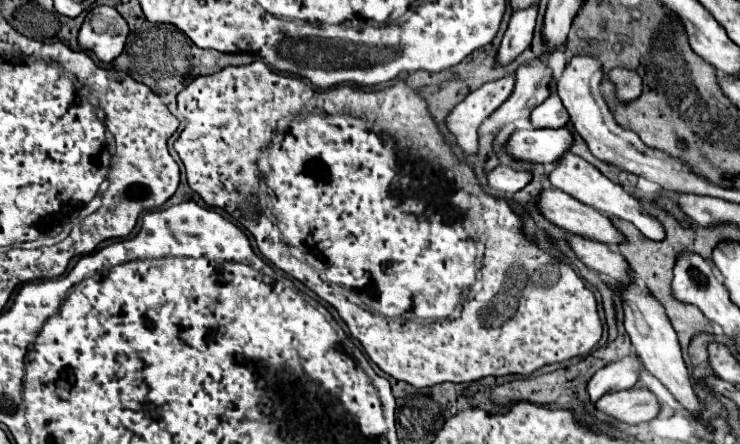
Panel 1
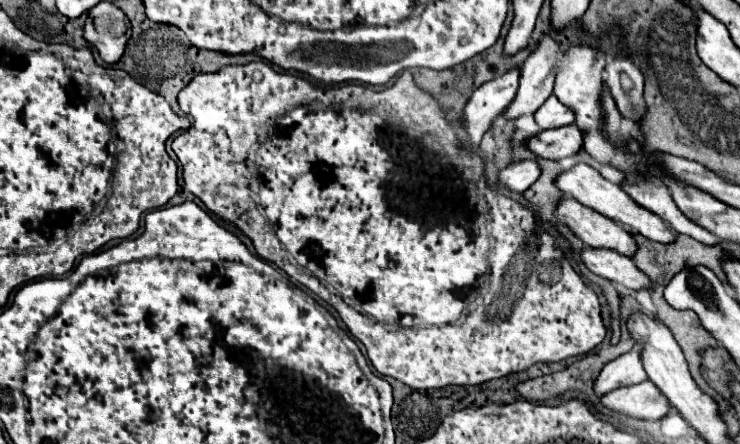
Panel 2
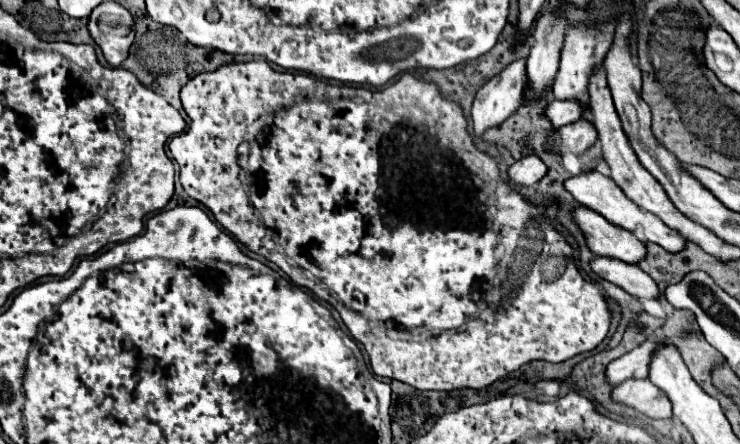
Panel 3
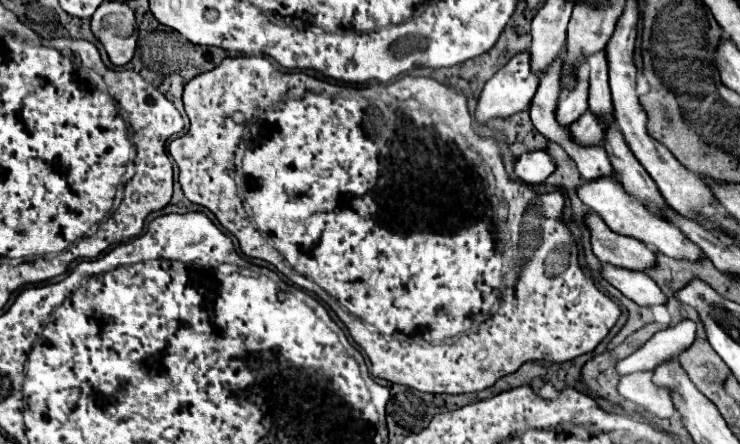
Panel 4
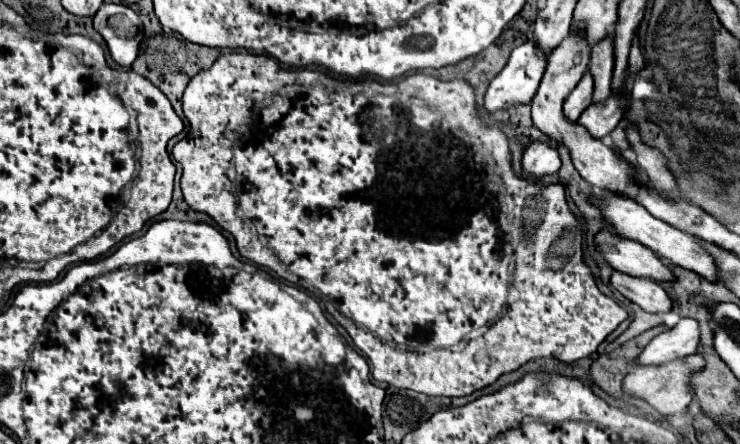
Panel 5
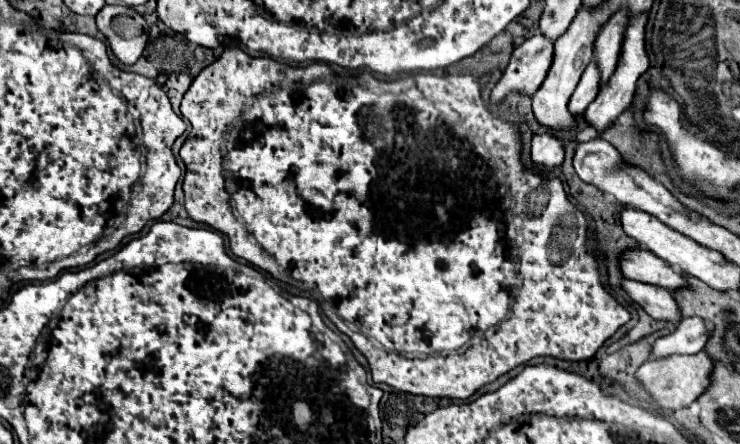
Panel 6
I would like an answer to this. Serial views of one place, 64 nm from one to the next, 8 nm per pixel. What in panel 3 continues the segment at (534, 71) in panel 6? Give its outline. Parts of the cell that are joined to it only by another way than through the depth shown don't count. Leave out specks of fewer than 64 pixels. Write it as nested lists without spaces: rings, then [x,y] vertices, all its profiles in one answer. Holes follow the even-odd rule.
[[[516,60],[500,74],[490,78],[476,92],[472,102],[474,136],[482,136],[488,128],[498,126],[512,112],[516,112],[524,100],[526,86],[526,60]]]

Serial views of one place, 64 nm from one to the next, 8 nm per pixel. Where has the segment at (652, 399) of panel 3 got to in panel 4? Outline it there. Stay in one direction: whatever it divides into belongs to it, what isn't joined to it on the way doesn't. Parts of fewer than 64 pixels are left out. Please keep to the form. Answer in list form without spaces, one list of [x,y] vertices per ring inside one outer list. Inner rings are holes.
[[[636,372],[620,378],[618,392],[654,414],[656,418],[672,418],[674,416],[674,404],[666,388],[660,388],[652,382],[652,372]]]

